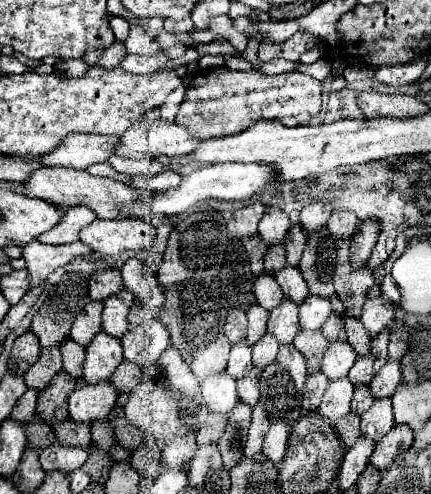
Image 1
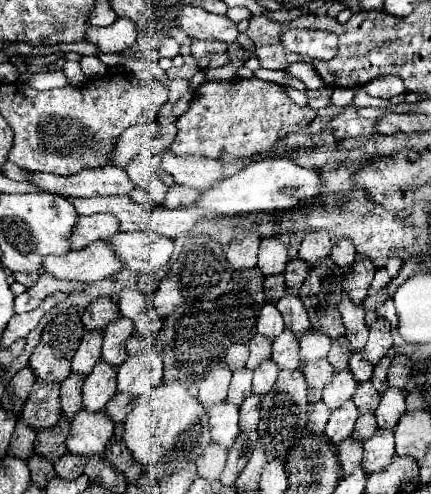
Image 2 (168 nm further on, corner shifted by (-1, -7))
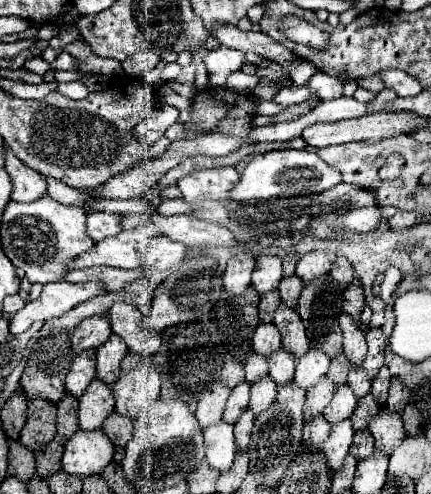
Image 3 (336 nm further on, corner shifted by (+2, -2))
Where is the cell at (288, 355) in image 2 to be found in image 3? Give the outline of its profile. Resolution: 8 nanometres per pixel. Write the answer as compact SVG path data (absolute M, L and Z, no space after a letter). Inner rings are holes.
M280 348L278 352L270 354L268 358L268 364L270 364L270 378L280 386L280 384L286 384L294 378L294 368L296 368L296 360L284 350Z

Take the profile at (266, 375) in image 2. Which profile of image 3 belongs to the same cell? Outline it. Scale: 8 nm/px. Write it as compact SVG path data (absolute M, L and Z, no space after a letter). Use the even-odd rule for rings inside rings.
M264 376L250 390L248 410L254 410L254 416L258 416L260 412L264 412L264 410L270 408L270 404L274 402L274 398L276 398L276 384L272 382L270 376Z

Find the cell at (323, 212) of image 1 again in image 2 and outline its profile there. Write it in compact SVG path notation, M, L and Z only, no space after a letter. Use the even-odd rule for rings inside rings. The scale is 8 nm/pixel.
M311 229L305 233L301 247L299 247L299 257L307 261L309 267L315 267L323 257L329 255L331 251L331 239L325 229Z

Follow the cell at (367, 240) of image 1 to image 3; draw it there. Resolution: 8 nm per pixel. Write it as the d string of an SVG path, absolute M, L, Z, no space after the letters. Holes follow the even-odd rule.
M354 282L344 290L344 312L354 320L356 326L362 326L360 320L362 308L364 308L364 290L358 282Z

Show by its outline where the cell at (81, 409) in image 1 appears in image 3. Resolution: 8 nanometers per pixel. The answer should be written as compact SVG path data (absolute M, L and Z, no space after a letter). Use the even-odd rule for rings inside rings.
M78 430L64 446L62 470L80 478L96 476L112 462L112 456L114 446L102 430Z

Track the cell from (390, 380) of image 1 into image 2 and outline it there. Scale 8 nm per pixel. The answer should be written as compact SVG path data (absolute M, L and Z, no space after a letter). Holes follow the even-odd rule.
M389 385L385 389L385 393L381 395L381 403L379 403L377 413L375 413L379 427L393 429L403 413L405 413L405 395L401 389Z

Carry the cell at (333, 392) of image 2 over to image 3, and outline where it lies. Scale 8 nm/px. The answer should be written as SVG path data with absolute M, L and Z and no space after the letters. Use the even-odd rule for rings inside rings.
M338 386L330 406L324 410L324 418L328 420L330 426L334 426L334 422L342 422L342 420L350 418L354 414L356 404L358 404L358 400L352 394L352 390L348 386Z

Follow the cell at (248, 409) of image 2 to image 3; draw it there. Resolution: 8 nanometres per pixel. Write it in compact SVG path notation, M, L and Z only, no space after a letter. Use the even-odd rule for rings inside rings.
M246 410L242 418L234 424L234 438L236 438L236 452L246 452L250 444L250 432L254 426L254 414Z

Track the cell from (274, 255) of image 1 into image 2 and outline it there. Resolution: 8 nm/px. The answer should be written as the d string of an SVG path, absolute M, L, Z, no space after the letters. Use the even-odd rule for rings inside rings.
M267 275L265 277L265 297L267 297L267 301L273 301L275 303L275 299L281 299L283 297L283 293L285 293L285 279L283 279L283 275Z

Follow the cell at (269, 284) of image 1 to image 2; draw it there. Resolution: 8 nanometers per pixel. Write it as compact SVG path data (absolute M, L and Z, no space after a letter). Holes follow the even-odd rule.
M271 301L263 303L259 319L257 319L257 333L265 335L269 339L275 339L281 331L283 331L283 319L281 319L281 313L277 311L275 303L271 303Z

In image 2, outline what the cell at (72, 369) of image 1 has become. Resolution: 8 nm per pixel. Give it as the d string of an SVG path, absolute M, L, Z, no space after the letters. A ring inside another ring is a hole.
M71 373L63 383L61 383L61 407L65 415L71 419L79 409L81 409L81 387L83 387L85 377L79 373Z

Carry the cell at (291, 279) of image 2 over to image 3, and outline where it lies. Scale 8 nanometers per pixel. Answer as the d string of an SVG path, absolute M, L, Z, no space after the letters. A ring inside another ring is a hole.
M298 276L282 278L282 282L280 282L280 286L278 286L282 304L286 304L286 306L290 306L290 308L296 308L296 302L298 302L298 298L300 298L302 286L304 286L304 284L298 280Z

